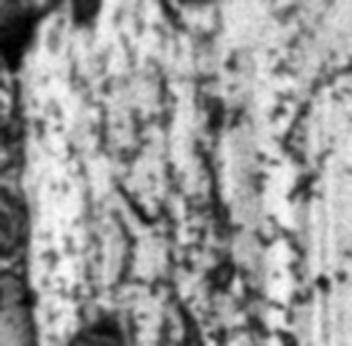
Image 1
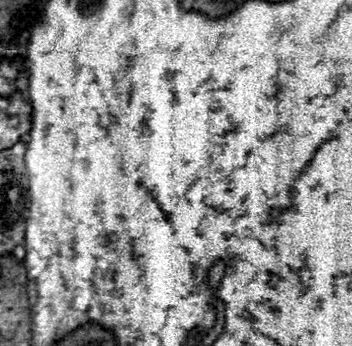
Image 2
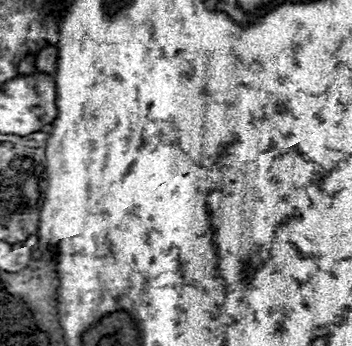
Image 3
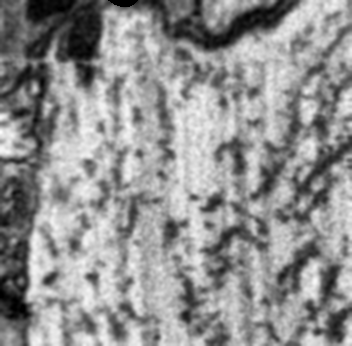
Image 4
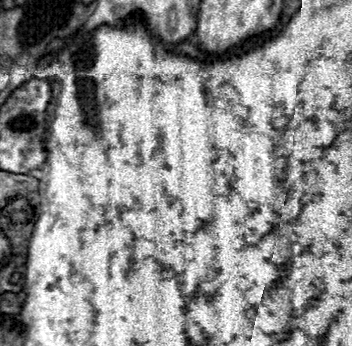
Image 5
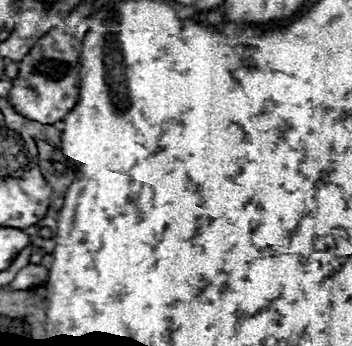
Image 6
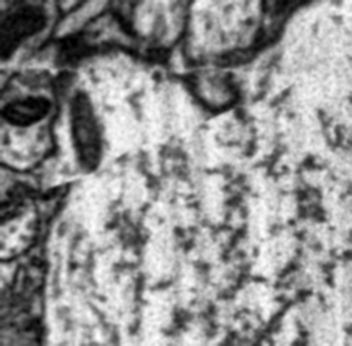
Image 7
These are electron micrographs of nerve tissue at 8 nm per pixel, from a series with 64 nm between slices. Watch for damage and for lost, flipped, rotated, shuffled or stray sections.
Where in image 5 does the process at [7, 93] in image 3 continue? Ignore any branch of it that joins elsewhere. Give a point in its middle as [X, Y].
[15, 142]

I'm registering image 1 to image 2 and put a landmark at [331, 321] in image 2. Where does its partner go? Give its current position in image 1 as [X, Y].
[326, 312]

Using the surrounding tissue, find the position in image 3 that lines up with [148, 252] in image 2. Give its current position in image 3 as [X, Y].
[182, 233]

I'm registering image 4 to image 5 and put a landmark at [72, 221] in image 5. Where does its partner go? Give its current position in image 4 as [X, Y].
[74, 209]

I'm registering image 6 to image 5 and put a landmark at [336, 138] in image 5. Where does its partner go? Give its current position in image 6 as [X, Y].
[350, 138]

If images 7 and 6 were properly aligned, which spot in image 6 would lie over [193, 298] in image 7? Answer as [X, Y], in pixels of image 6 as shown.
[203, 285]

